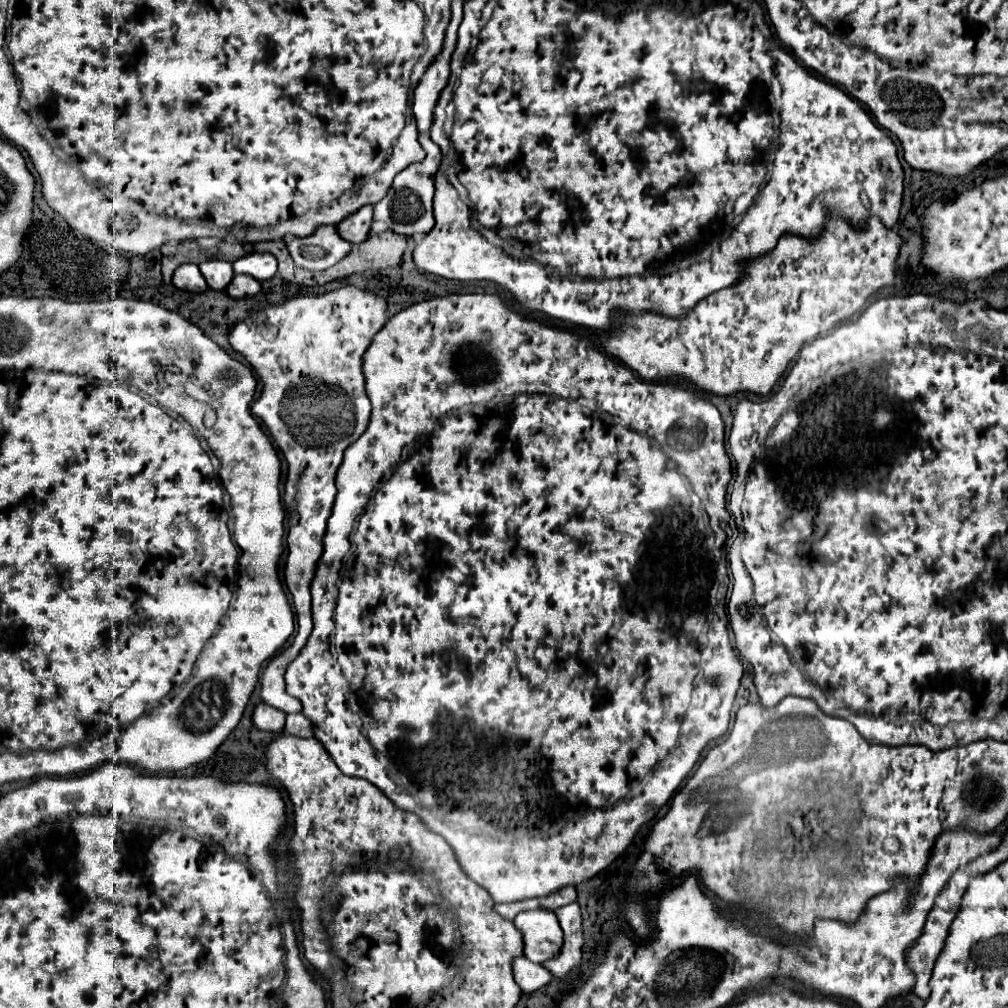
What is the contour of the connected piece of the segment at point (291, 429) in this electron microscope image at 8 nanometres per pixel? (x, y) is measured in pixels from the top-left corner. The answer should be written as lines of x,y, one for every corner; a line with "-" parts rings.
341,287
323,295
305,295
281,305
271,305
237,323
229,337
231,347
243,355
263,381
263,393
253,403
251,411
267,425
278,449
285,455
289,479
295,475
295,479
287,483
293,485
293,491
285,495
285,505
291,515
283,575
293,595
297,635
287,649
269,661
261,677
261,699
285,713
301,713
303,709
299,699
285,691
285,669
299,655
313,631
309,587
323,553
327,519
331,517
337,493
335,473
343,461
345,449
363,435
369,423
371,403
365,393
361,365
363,353
385,321
387,301
383,297
357,287

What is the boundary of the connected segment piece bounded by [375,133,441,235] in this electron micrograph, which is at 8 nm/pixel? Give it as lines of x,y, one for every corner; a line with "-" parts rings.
427,133
419,135
419,143
425,149
425,159
421,163
413,163
407,169
403,169
395,181
387,197
383,197
375,205
375,219
385,221
389,229
393,229
399,235
413,235
413,233
427,233
435,225
433,217
433,197
435,197
435,175
441,165
441,149
429,139

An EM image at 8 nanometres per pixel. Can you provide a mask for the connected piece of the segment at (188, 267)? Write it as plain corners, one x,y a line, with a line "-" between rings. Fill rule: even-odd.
185,263
175,271
173,285
183,289
183,291
189,291
189,293
203,293
203,291
209,289
201,271
199,271
199,267
191,265
191,263

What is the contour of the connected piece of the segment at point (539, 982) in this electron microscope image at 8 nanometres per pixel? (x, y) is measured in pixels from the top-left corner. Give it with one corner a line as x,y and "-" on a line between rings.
519,955
519,959
515,959
513,975
523,993
533,993
551,981
551,973
543,965
531,963
525,955

